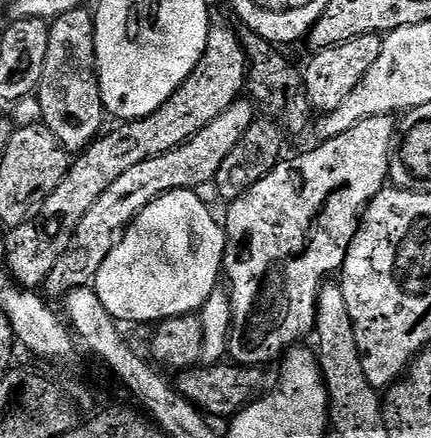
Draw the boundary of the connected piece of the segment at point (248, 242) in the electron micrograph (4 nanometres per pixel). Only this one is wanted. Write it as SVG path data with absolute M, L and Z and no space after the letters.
M392 115L369 117L338 137L321 140L318 148L302 156L280 159L265 177L228 205L223 225L223 276L226 281L229 279L227 291L233 311L228 354L232 363L269 366L273 359L284 357L300 336L314 331L321 285L332 277L332 272L340 273L365 208L387 187L389 160L395 147L393 119Z

